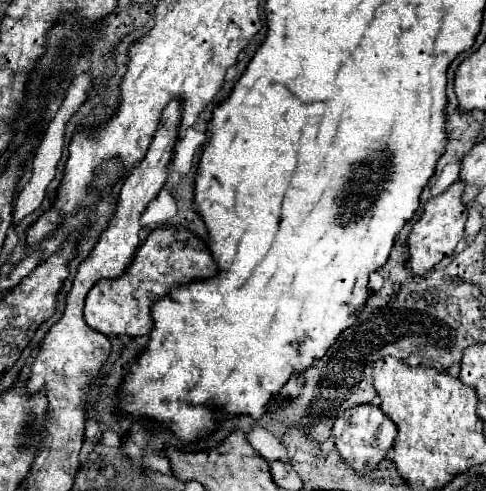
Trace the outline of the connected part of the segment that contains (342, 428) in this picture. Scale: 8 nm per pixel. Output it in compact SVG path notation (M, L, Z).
M371 403L353 405L345 409L343 413L339 413L333 425L333 439L335 439L337 451L349 463L349 467L353 467L359 473L371 471L381 459L385 459L395 437L397 437L395 423L377 405L371 405Z

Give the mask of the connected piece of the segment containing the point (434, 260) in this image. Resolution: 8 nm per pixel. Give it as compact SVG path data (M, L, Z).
M457 181L441 195L431 197L425 205L425 211L423 211L419 223L413 225L413 231L407 239L407 243L409 243L409 265L415 275L425 275L429 269L433 269L445 257L449 257L453 253L457 241L463 237L465 221L469 215L467 205L461 201L463 191L465 191L465 181Z

